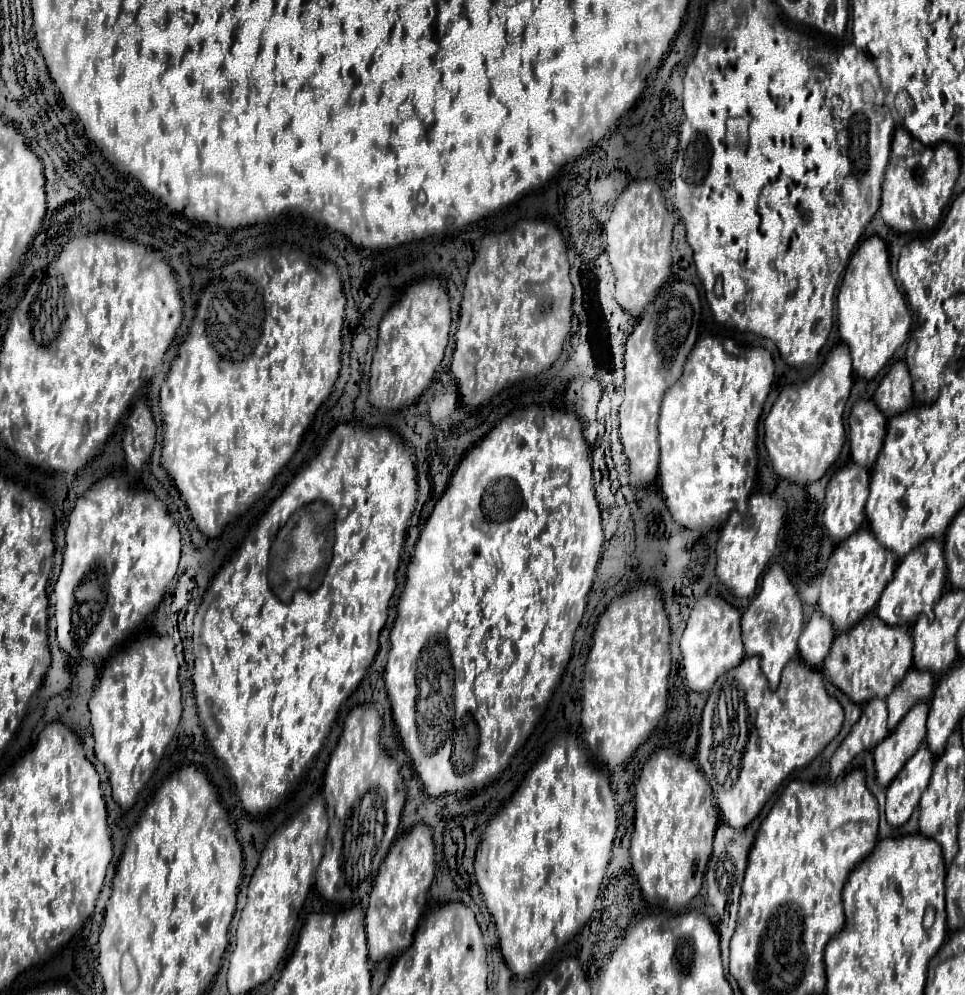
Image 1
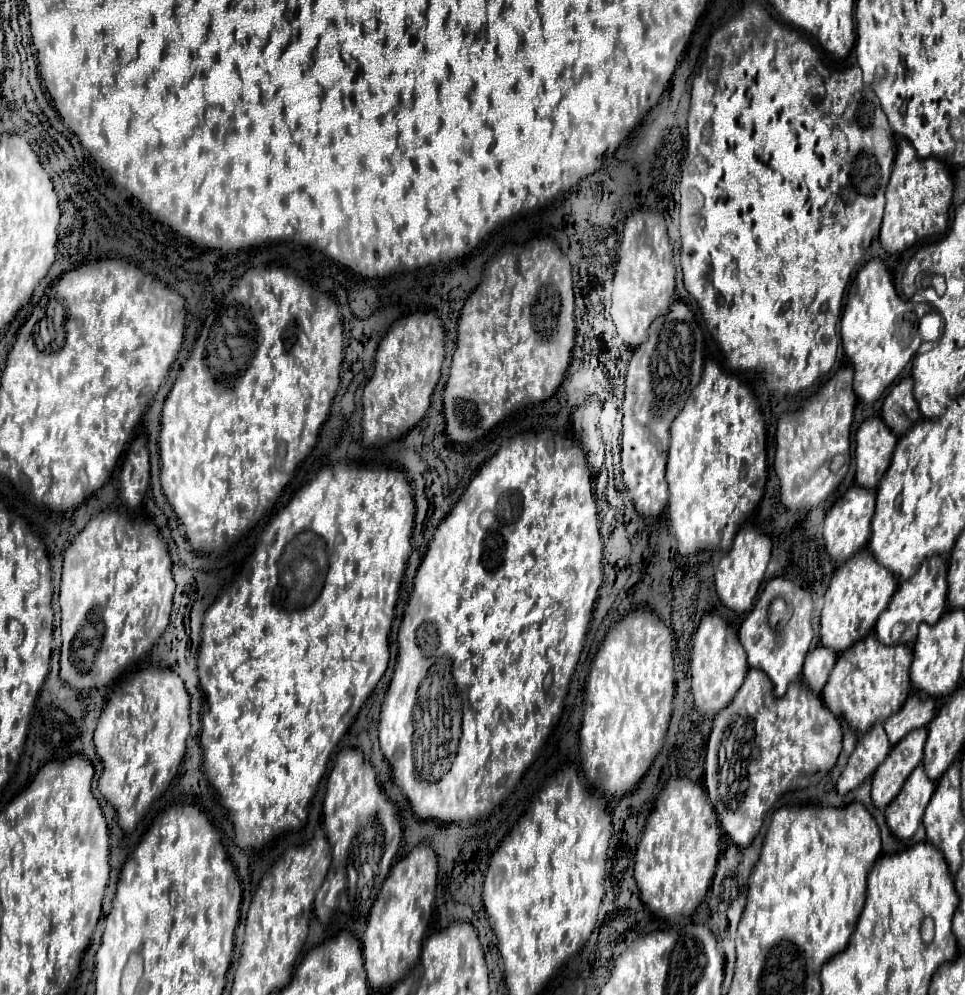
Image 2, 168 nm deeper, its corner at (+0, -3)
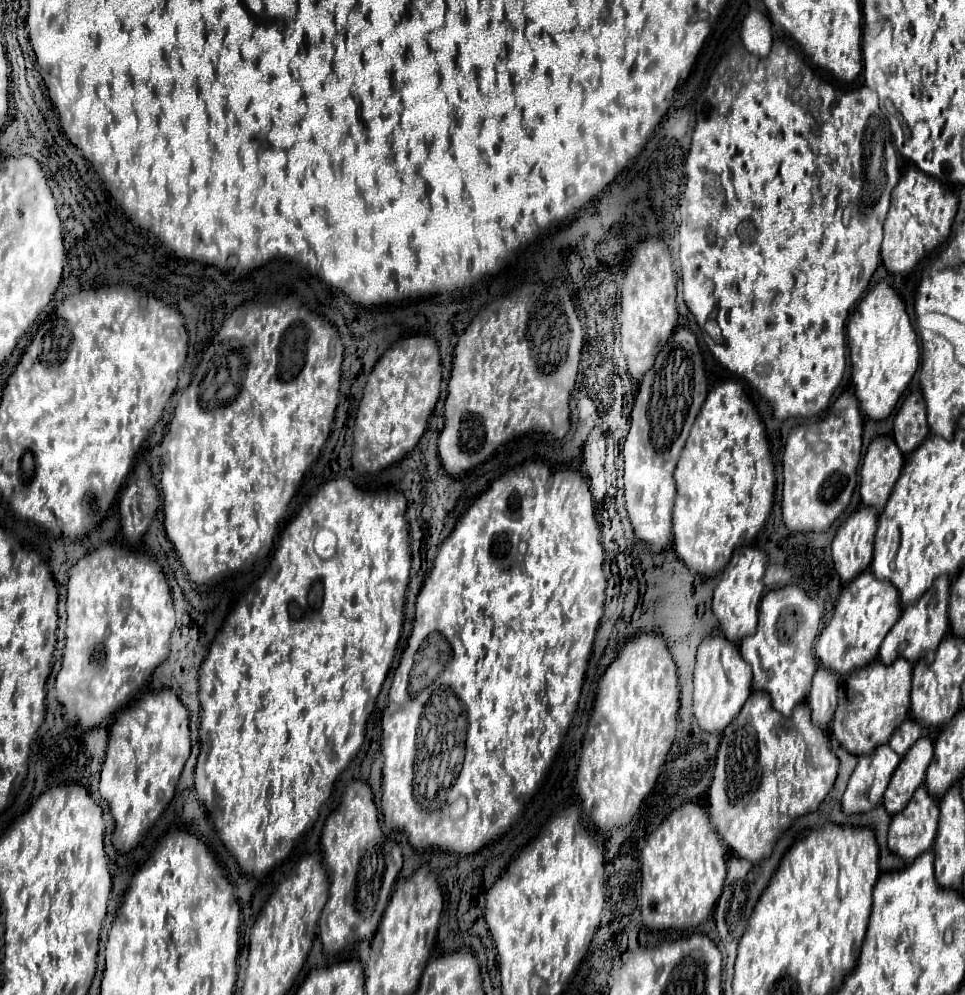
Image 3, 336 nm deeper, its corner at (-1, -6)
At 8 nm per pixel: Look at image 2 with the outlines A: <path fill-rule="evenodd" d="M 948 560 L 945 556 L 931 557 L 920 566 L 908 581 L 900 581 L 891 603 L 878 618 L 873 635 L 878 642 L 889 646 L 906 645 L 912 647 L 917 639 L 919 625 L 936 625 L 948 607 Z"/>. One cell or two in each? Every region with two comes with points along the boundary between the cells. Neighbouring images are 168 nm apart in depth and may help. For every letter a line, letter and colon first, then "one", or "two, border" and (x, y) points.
A: one

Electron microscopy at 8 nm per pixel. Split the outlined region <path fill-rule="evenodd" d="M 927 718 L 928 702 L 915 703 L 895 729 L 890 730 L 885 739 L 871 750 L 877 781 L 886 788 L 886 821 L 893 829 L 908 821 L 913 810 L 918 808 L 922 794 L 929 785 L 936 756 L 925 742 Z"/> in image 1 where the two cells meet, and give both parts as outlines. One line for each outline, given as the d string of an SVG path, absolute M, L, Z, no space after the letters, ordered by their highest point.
M917 702L902 717L895 729L871 750L876 769L876 778L883 787L888 787L901 768L913 757L926 740L928 702Z
M924 741L886 787L885 816L893 829L905 824L913 810L918 808L922 794L929 785L935 758Z

